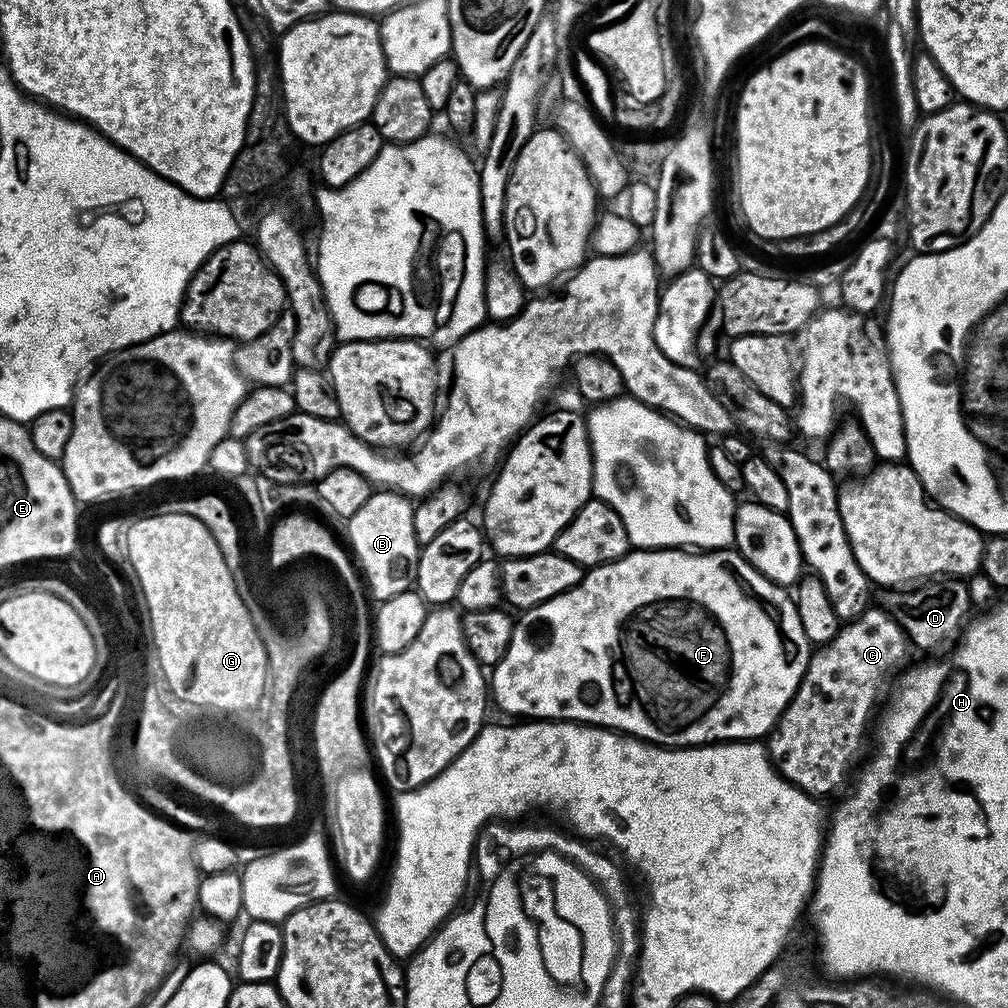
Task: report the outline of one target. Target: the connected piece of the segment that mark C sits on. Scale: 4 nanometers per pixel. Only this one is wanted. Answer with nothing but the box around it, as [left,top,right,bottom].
[780,606,908,798]

